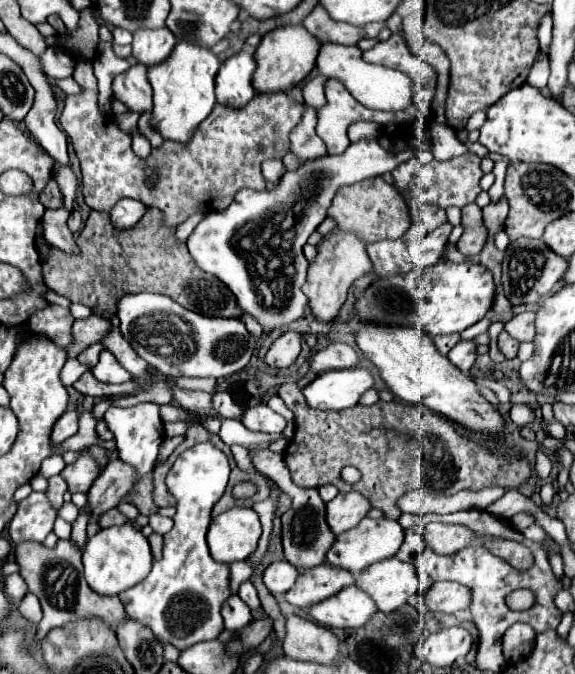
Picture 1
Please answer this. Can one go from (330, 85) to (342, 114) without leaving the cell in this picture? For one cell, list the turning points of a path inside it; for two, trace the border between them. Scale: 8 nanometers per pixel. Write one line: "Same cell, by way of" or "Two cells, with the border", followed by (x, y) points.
Same cell, by way of (340, 100)

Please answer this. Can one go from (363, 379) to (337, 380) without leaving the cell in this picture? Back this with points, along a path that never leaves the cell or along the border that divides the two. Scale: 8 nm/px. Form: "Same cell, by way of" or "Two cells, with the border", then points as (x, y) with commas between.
Same cell, by way of (350, 380)

